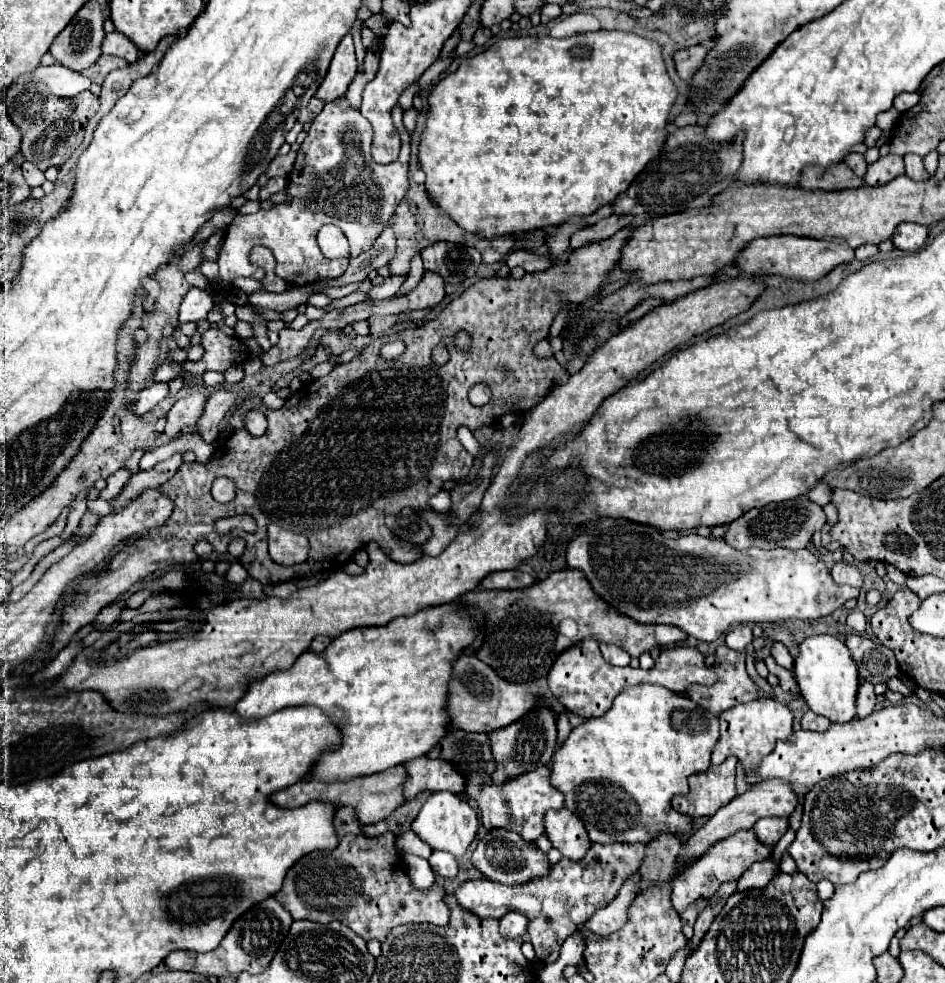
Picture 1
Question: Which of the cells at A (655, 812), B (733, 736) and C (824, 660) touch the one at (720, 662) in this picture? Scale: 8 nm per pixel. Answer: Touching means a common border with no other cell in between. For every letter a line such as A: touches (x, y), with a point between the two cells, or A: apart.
A: touches (699, 705)
B: touches (740, 704)
C: apart

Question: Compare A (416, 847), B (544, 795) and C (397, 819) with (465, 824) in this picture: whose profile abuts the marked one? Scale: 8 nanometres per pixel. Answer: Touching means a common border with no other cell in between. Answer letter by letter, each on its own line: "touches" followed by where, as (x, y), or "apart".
A: touches (422, 839)
B: touches (478, 815)
C: touches (419, 810)

